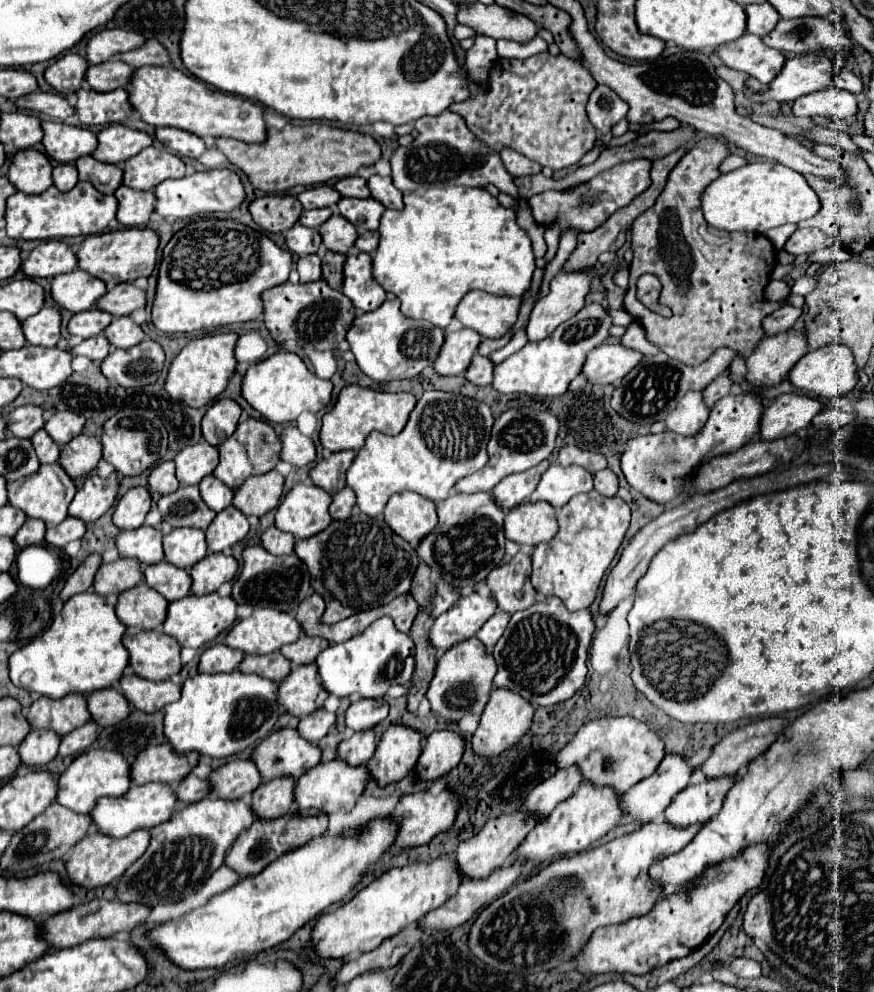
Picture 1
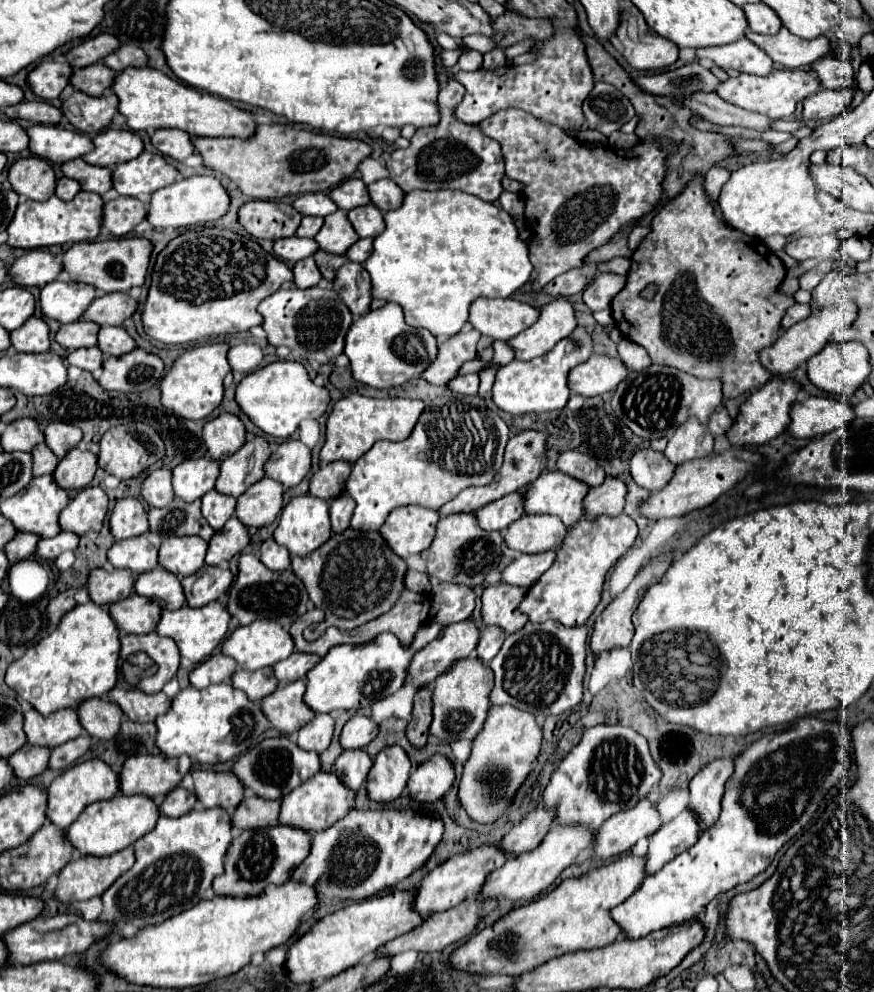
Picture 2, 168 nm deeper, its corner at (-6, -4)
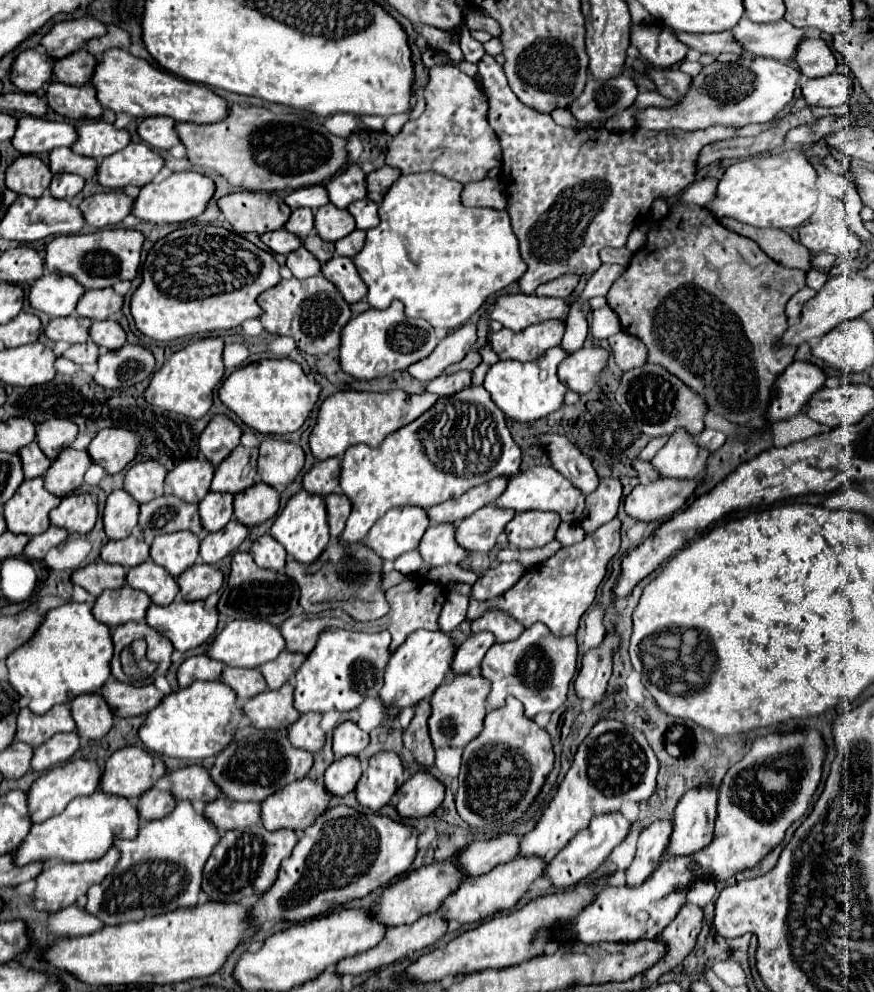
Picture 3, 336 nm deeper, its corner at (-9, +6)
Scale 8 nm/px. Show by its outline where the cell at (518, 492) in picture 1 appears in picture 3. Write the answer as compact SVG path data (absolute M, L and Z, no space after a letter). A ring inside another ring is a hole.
M487 505L455 525L455 539L469 553L489 553L513 515L513 509Z

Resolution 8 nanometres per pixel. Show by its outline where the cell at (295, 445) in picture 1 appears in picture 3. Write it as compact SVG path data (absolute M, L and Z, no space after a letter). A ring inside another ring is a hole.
M265 437L259 445L259 461L257 461L259 479L279 493L299 475L303 463L305 463L303 449L287 441Z

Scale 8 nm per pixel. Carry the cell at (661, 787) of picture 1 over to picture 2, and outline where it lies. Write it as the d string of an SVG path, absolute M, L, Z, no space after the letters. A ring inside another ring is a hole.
M644 797L632 809L626 809L606 819L606 823L598 829L594 855L608 859L612 855L626 853L636 845L638 839L656 833L660 825L662 825L662 817L656 803Z

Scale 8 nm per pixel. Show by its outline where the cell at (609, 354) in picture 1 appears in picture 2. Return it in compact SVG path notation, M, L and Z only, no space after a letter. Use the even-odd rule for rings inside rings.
M592 355L586 363L570 371L568 387L572 393L576 391L578 395L594 397L612 391L626 375L628 369L620 357Z

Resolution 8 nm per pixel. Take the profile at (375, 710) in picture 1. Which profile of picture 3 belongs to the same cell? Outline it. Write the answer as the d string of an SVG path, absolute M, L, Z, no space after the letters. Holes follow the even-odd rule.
M353 721L341 723L333 733L333 753L335 759L347 757L347 755L359 755L369 743L369 735L357 727Z

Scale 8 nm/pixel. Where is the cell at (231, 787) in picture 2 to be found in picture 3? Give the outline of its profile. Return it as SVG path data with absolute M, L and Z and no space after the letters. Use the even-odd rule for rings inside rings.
M189 765L179 771L173 771L169 773L169 779L171 779L169 791L175 797L175 801L187 799L199 809L201 805L211 803L219 795L217 785L209 777L209 771L201 765Z

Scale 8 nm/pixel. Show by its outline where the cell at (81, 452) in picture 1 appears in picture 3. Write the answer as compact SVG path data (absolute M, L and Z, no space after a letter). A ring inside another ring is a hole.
M65 449L45 473L45 489L57 497L65 497L83 485L83 475L93 461L89 461L87 451Z

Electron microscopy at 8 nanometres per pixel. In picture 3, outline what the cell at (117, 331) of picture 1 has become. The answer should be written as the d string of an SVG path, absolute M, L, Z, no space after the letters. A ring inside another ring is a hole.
M93 321L93 325L89 327L89 337L95 345L99 345L101 349L113 351L123 347L125 343L125 331L117 321Z

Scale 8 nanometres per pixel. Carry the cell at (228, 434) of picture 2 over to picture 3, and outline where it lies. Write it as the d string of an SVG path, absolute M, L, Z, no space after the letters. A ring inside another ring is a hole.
M215 415L199 437L199 451L215 467L239 445L241 429L225 415Z

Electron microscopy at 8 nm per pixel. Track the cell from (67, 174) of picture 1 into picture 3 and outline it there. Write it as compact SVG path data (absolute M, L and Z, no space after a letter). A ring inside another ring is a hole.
M61 173L61 175L53 175L53 181L49 185L49 193L55 199L71 199L77 193L81 193L85 185L85 179L79 175L71 175L71 173Z

